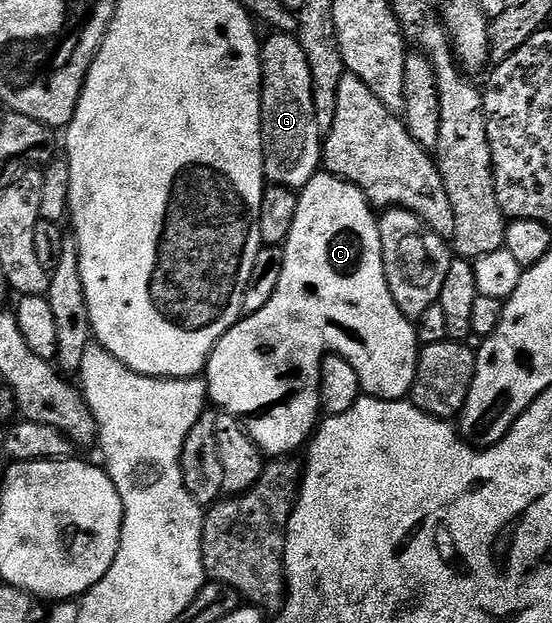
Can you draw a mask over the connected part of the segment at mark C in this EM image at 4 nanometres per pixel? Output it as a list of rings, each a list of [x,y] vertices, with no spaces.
[[[318,171],[304,189],[300,190],[295,211],[295,224],[291,226],[291,235],[285,240],[283,246],[285,258],[283,259],[283,275],[279,275],[279,287],[275,287],[275,295],[271,295],[271,303],[263,307],[263,311],[255,311],[242,316],[237,324],[219,339],[213,353],[205,365],[204,379],[209,385],[209,401],[221,408],[222,414],[241,418],[249,437],[260,447],[262,454],[269,459],[285,459],[312,438],[322,416],[321,408],[321,360],[330,355],[347,359],[351,367],[359,375],[362,390],[370,397],[377,397],[380,401],[399,401],[408,398],[413,391],[415,375],[417,374],[417,359],[419,356],[419,342],[414,322],[409,321],[399,311],[395,299],[391,299],[391,291],[387,287],[387,275],[383,267],[383,247],[379,235],[379,221],[375,210],[369,201],[354,185],[334,177],[332,173]]]

